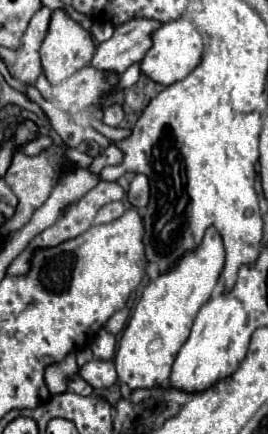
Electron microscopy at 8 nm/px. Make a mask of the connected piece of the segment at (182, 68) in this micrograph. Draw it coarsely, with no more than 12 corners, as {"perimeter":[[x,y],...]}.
{"perimeter":[[189,20],[165,22],[141,60],[151,80],[169,86],[189,76],[203,38]]}

